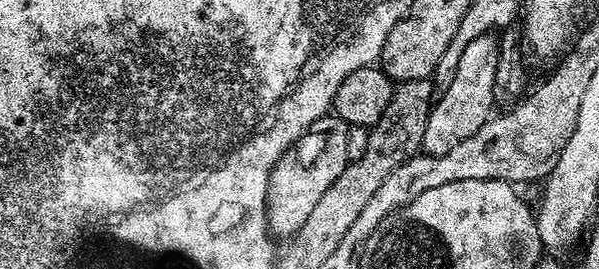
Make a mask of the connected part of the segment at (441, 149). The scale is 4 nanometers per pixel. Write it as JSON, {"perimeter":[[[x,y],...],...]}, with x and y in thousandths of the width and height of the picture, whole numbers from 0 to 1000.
{"perimeter":[[[816,126],[791,141],[791,156],[771,186],[765,245],[753,257],[755,301],[743,320],[736,357],[733,346],[711,454],[706,561],[713,576],[736,580],[745,572],[745,558],[758,558],[758,543],[778,528],[778,513],[785,513],[823,428],[825,283],[836,178],[825,138],[826,130]]]}

